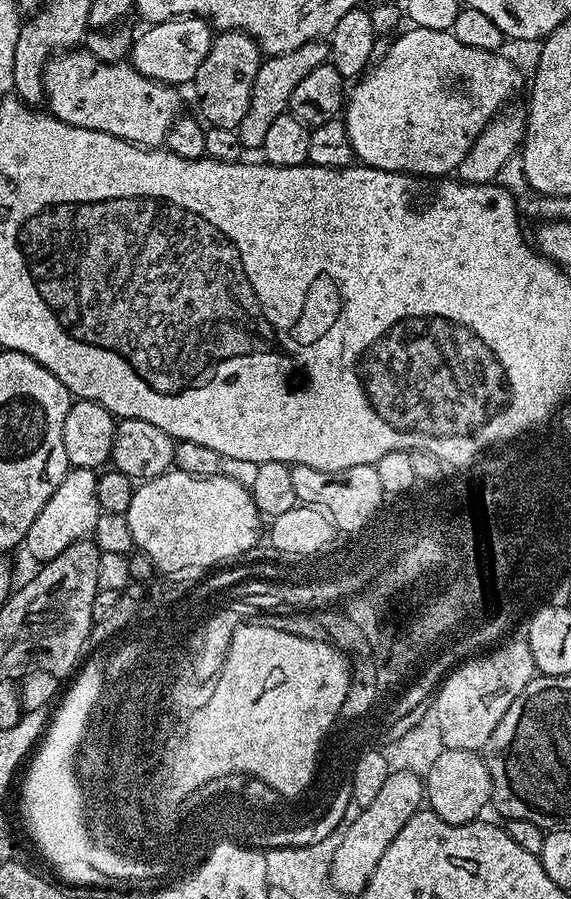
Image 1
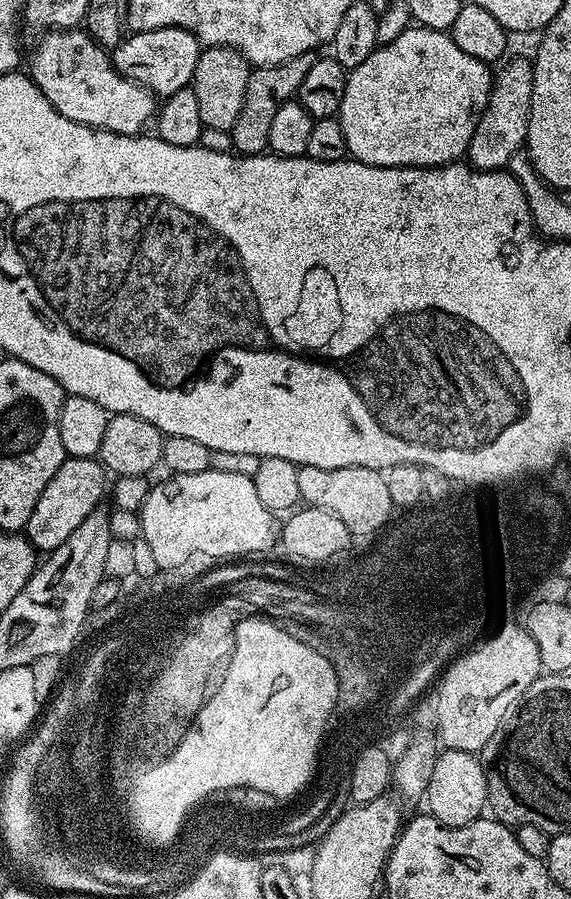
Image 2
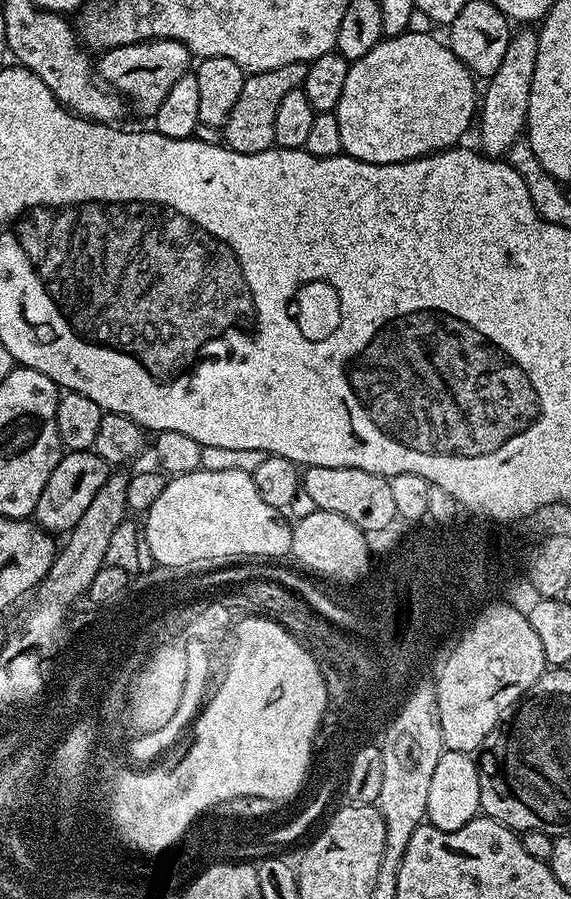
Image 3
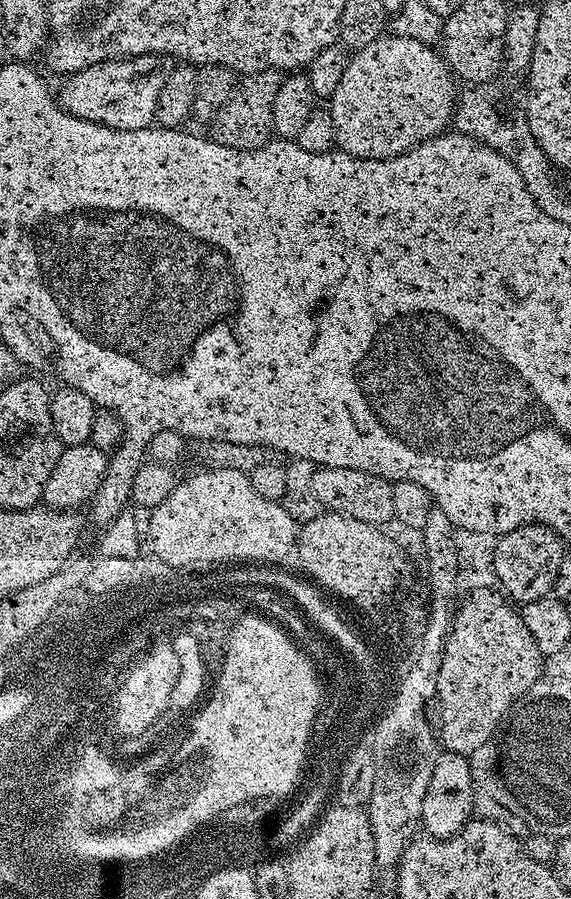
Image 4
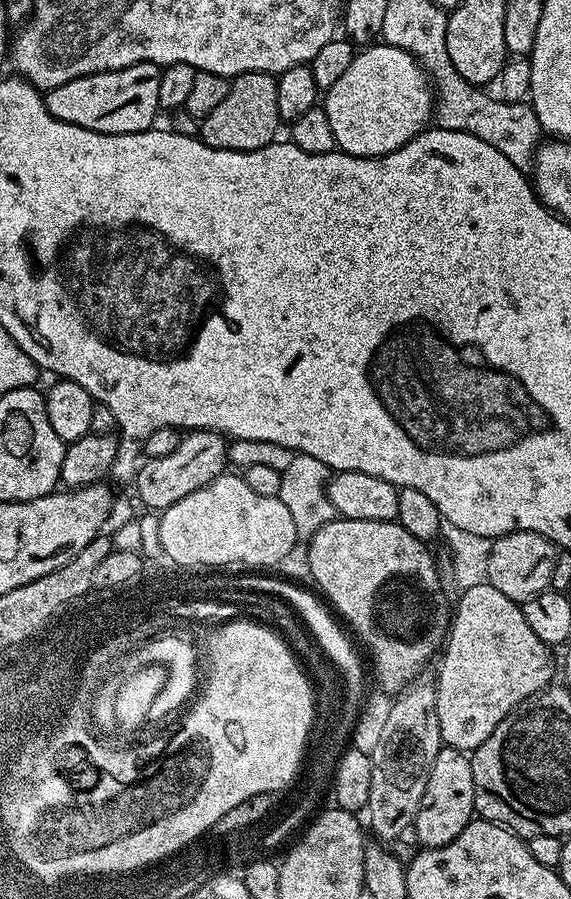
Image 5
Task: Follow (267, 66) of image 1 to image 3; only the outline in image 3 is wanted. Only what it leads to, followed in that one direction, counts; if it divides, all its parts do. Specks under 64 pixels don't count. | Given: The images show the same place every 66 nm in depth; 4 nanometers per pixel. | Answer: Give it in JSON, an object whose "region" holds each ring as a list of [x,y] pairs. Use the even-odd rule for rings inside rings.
{"region":[[[308,64],[278,66],[278,70],[253,72],[245,75],[242,94],[234,102],[234,110],[222,125],[222,140],[227,147],[242,154],[254,154],[274,145],[274,117],[278,114],[278,102],[286,98],[291,88],[299,88],[306,78]]]}

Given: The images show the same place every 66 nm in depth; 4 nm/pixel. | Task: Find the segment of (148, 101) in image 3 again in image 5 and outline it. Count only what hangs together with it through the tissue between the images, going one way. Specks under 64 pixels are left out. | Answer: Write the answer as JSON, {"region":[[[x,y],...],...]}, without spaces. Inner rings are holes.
{"region":[[[138,62],[122,70],[98,72],[79,76],[62,86],[54,86],[43,93],[44,105],[54,118],[82,126],[82,130],[94,130],[98,134],[134,134],[153,127],[156,112],[161,111],[158,102],[158,82],[162,68],[159,64]]]}

